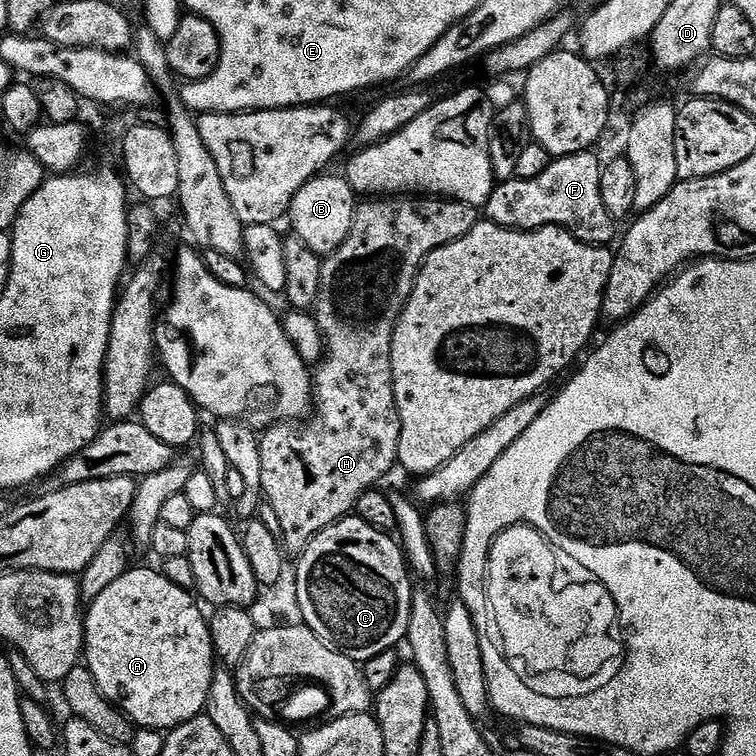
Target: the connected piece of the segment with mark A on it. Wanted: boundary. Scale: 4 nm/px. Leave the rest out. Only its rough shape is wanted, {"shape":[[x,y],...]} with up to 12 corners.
{"shape":[[129,567],[87,605],[86,667],[137,729],[207,709],[192,592]]}

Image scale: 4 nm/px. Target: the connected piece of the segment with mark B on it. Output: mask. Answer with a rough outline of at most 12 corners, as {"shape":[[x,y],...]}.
{"shape":[[321,174],[292,199],[291,231],[321,258],[352,234],[358,194]]}

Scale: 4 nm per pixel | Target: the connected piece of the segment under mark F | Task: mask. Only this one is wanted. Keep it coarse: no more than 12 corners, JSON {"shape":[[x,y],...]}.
{"shape":[[601,157],[553,159],[538,178],[497,183],[487,219],[564,228],[611,245]]}

